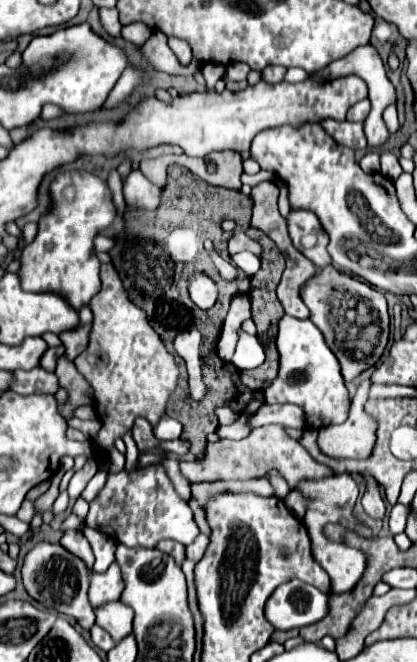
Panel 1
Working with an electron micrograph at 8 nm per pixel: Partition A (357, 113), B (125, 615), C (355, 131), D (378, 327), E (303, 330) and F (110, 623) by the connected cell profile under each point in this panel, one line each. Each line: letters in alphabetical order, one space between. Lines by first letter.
A
B F
C
D
E

